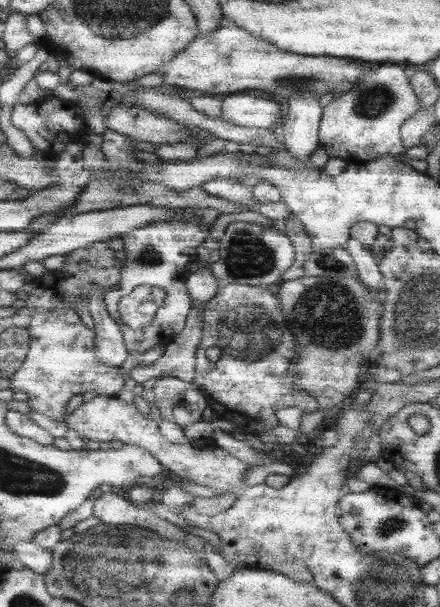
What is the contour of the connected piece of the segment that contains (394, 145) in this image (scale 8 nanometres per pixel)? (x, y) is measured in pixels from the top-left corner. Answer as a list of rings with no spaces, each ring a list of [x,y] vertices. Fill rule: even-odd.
[[[377,64],[359,83],[323,108],[319,124],[319,145],[330,157],[342,158],[348,164],[370,162],[384,155],[404,154],[404,144],[401,140],[401,126],[410,120],[411,116],[421,109],[420,101],[404,73],[405,66],[396,64]]]

